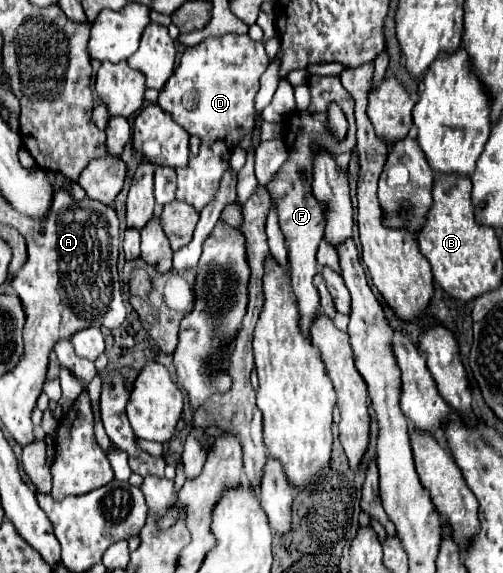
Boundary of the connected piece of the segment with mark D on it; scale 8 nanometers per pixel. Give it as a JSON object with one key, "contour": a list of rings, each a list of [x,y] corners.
{"contour":[[[228,34],[222,38],[206,38],[198,46],[186,48],[180,66],[174,70],[158,98],[160,108],[172,114],[174,122],[202,140],[198,156],[192,156],[188,166],[176,168],[176,200],[202,212],[204,206],[216,198],[222,174],[230,168],[230,162],[222,156],[232,154],[234,146],[238,146],[254,128],[254,98],[260,88],[260,76],[268,64],[270,60],[266,58],[264,44],[254,42],[248,36]]]}

